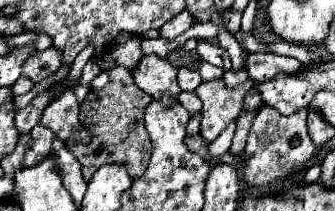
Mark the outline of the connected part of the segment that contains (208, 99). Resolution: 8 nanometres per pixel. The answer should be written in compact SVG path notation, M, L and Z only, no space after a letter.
M247 79L245 83L227 89L225 81L207 81L197 87L197 97L203 103L201 109L201 135L207 141L215 141L217 135L233 121L237 121L241 113L241 101L245 93L253 87L253 81Z

